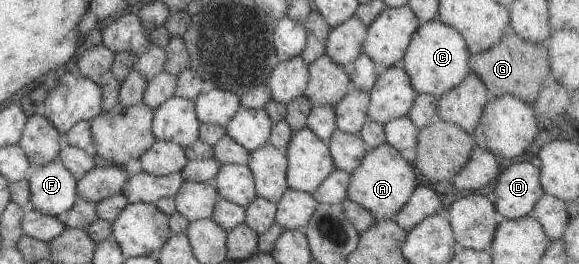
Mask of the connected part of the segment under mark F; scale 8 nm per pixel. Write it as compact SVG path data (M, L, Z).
M28 115L22 128L17 146L28 160L29 170L27 186L30 192L29 204L35 212L58 217L67 212L76 201L76 180L59 161L56 160L58 150L61 148L62 136L54 129L43 116Z

